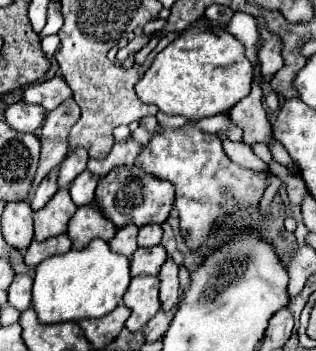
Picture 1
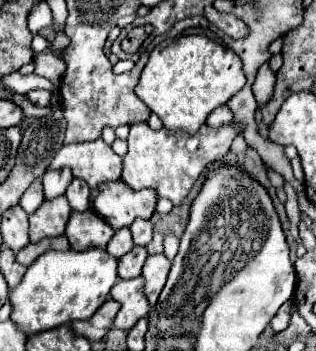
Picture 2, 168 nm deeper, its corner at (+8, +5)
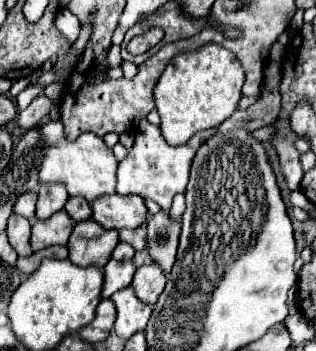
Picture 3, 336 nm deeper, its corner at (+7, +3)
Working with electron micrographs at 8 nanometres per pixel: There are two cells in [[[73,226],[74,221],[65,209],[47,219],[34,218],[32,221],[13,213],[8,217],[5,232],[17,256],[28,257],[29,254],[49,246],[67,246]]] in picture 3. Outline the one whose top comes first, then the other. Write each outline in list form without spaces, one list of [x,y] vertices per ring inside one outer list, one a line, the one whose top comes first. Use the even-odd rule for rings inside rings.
[[[65,209],[57,211],[57,213],[47,219],[34,218],[31,222],[30,245],[33,252],[46,249],[46,247],[53,245],[67,246],[69,236],[73,230],[74,221],[65,212]]]
[[[13,213],[8,217],[7,228],[5,228],[9,244],[16,251],[17,256],[28,257],[33,254],[30,245],[32,222],[21,215]]]

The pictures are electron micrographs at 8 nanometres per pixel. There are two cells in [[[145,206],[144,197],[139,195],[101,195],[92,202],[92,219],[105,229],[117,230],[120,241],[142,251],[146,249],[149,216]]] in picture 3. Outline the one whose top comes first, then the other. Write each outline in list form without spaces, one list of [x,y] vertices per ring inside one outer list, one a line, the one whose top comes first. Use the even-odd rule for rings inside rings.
[[[139,195],[99,196],[92,202],[92,219],[105,229],[134,229],[148,221],[148,210],[144,197]]]
[[[146,224],[135,227],[134,229],[120,229],[118,233],[120,241],[129,243],[136,251],[146,249]]]

